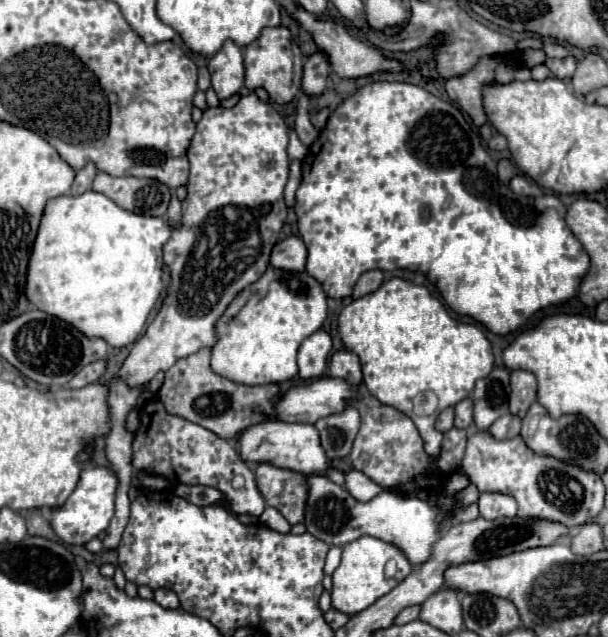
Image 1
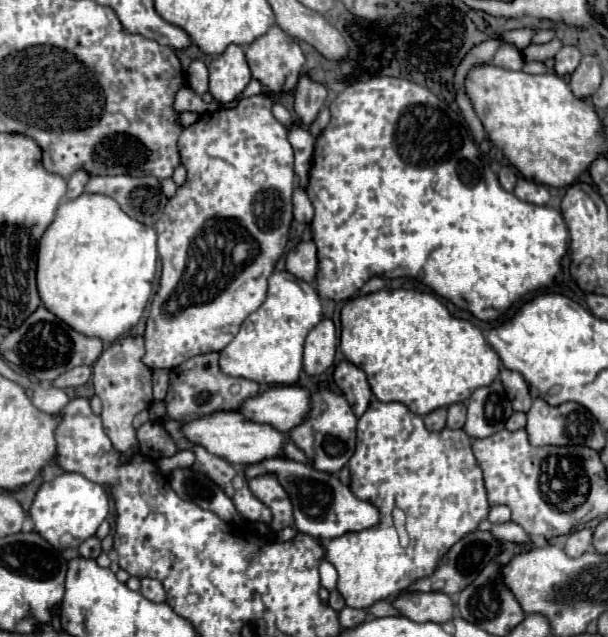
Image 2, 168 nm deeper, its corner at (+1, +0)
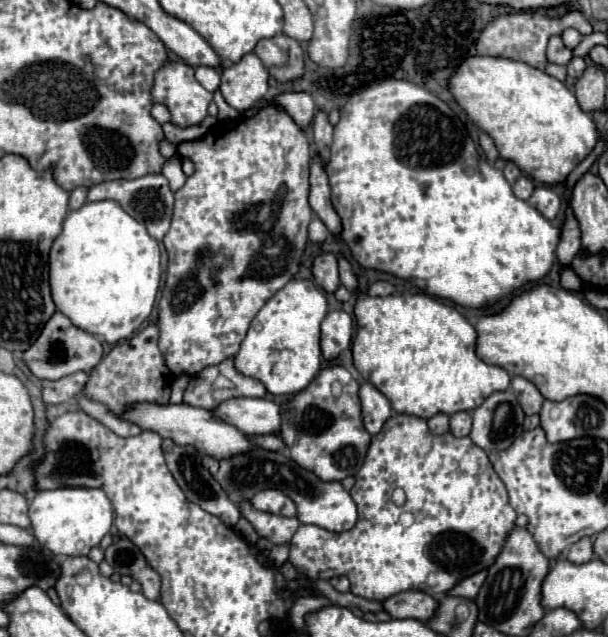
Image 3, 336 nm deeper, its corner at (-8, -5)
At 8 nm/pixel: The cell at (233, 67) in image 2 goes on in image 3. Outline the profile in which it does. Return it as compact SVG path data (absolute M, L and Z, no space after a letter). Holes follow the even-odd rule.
M257 54L243 56L237 64L221 72L221 94L229 106L243 112L251 108L269 88L269 72Z

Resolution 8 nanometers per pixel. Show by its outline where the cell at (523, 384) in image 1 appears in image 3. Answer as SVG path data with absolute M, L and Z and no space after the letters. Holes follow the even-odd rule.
M513 376L511 380L511 388L523 408L525 414L537 414L541 410L541 404L543 404L543 396L541 392L535 388L535 384L531 384L527 378L523 376Z

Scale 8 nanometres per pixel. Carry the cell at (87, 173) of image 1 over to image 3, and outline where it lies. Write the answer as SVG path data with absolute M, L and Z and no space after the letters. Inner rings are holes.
M75 188L69 196L69 210L77 210L87 202L87 188Z

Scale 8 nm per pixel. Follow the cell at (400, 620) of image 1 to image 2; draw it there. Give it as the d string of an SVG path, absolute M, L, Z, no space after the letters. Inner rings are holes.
M378 601L370 607L372 617L400 617L400 611L390 601Z

